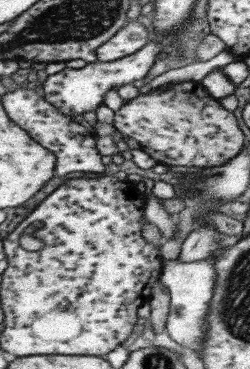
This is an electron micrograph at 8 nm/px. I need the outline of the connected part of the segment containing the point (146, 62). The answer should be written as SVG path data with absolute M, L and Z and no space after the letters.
M152 41L142 50L114 61L100 62L98 60L96 63L87 63L78 69L65 67L61 72L48 76L43 84L37 86L42 91L44 98L48 102L52 102L56 108L60 108L62 114L66 114L66 116L72 116L72 113L82 115L84 111L95 111L98 109L98 105L104 104L108 90L144 79L150 73L150 67L158 61L158 55L162 51L166 51L166 45Z

